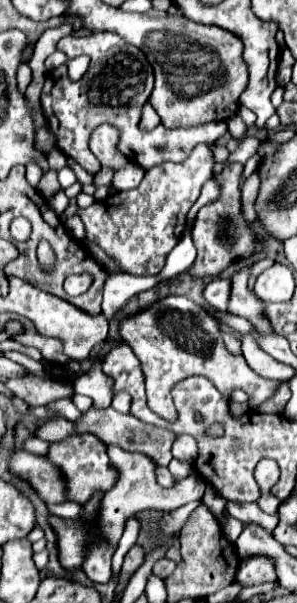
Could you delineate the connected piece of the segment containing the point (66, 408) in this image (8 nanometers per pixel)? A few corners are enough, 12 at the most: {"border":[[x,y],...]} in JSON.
{"border":[[60,399],[45,405],[49,410],[77,421],[81,412],[70,399]]}

